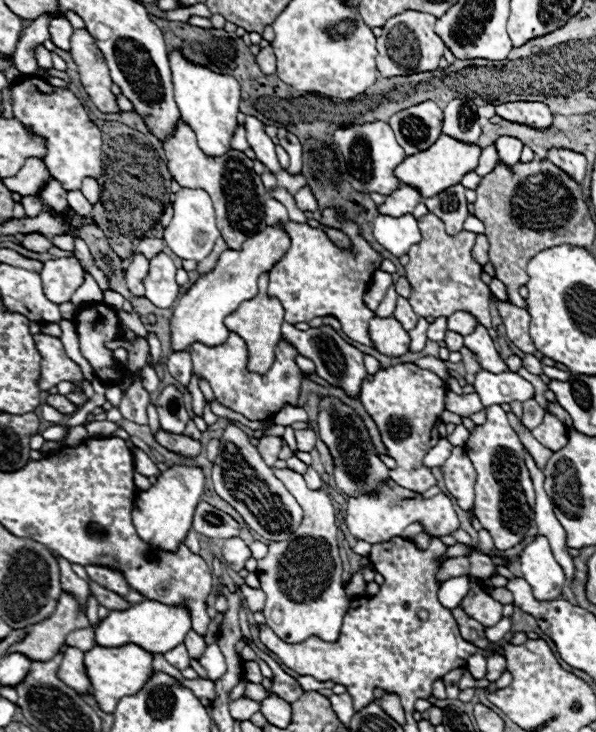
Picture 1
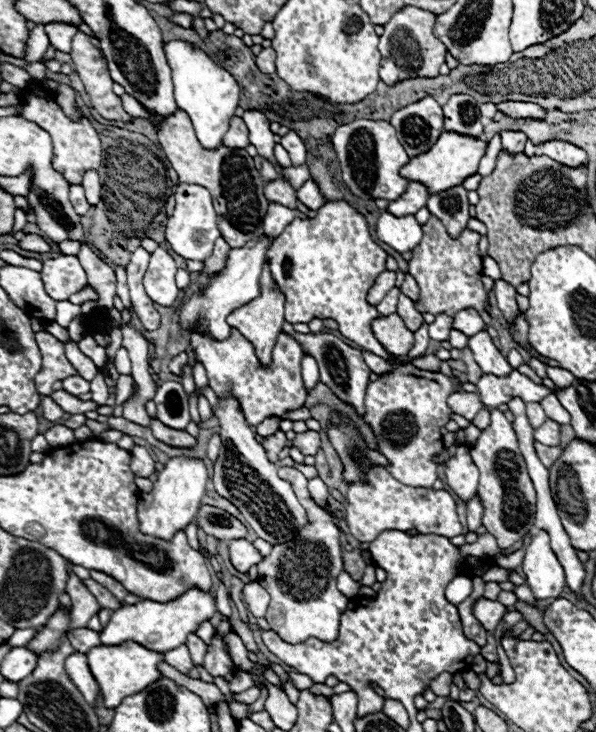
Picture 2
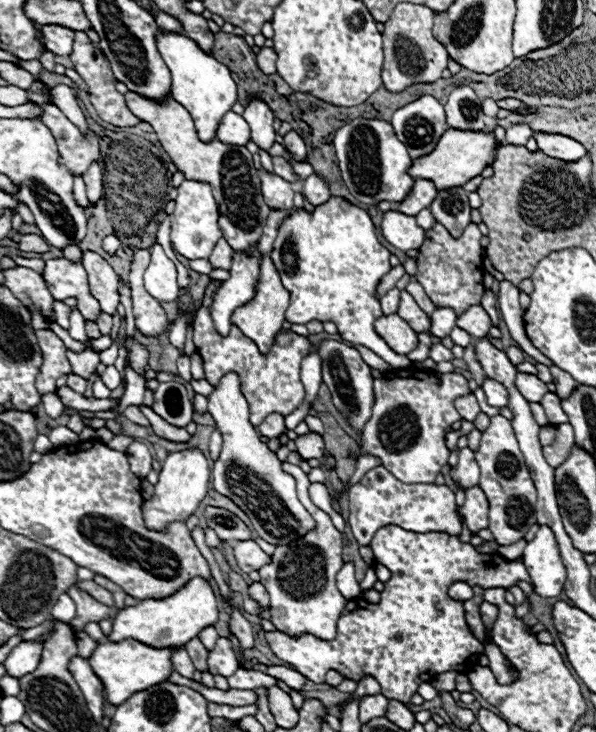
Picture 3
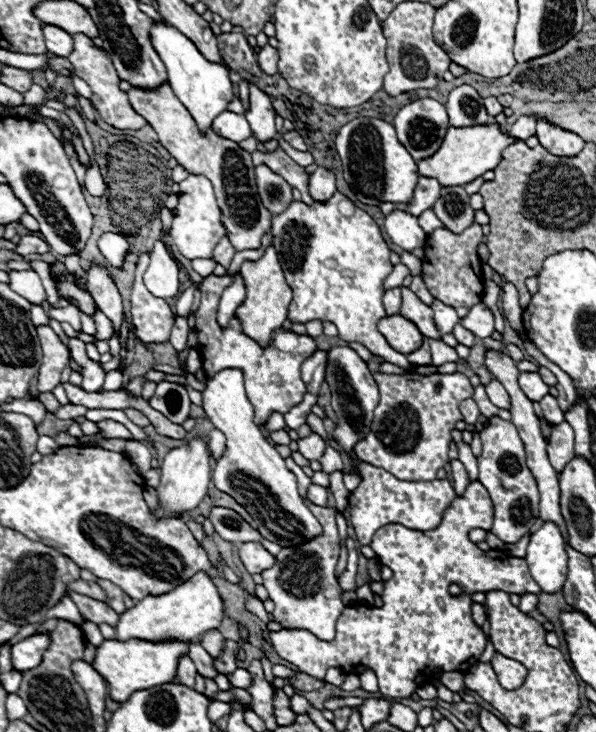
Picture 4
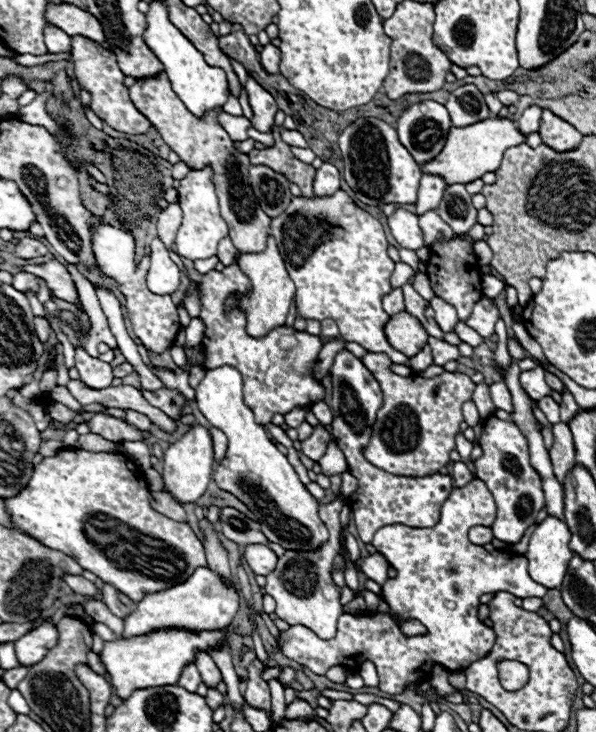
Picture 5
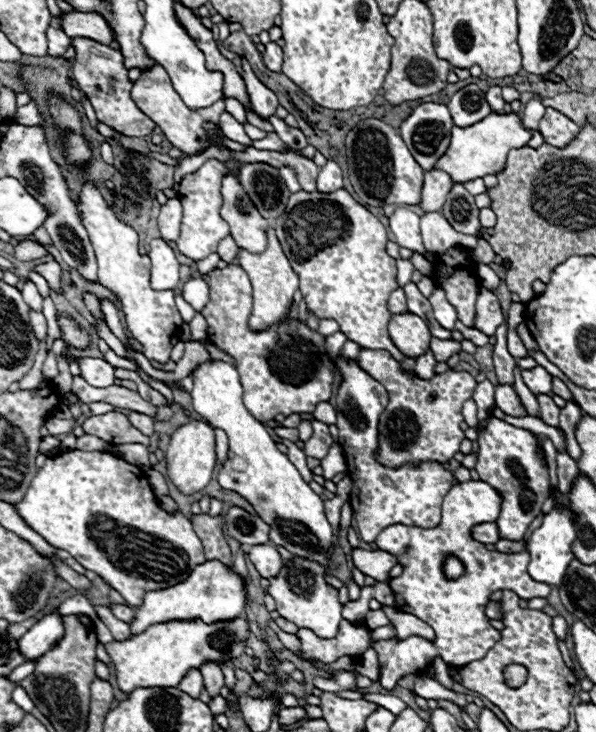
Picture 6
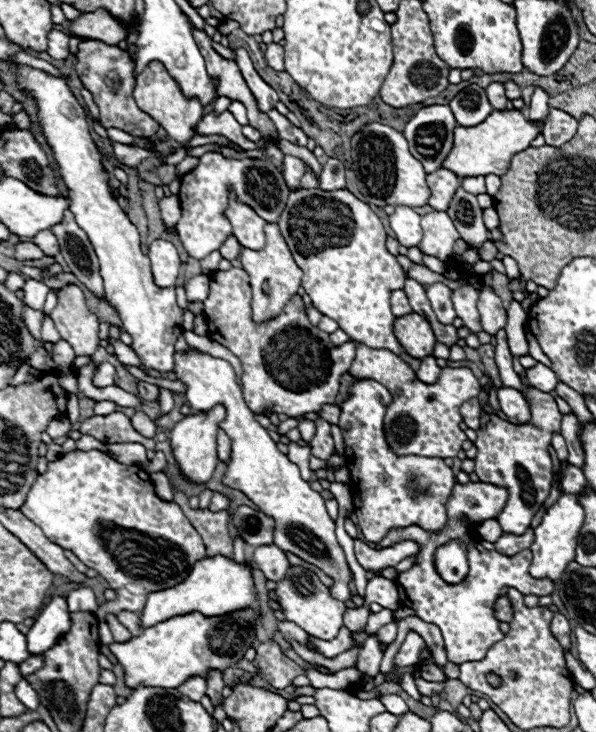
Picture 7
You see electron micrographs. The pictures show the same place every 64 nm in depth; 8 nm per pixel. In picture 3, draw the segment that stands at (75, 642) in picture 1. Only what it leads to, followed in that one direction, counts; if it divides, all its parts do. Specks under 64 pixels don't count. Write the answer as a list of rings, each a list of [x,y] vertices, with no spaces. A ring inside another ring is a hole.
[[[78,632],[78,650],[80,650],[80,656],[82,658],[90,658],[96,646],[98,646],[98,642],[94,642],[88,634]]]

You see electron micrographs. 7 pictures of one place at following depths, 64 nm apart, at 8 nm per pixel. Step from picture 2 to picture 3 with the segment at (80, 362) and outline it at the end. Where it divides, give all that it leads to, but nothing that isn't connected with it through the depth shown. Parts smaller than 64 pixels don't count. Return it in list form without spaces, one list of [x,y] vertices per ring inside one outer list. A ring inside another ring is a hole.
[[[68,350],[68,360],[70,360],[70,366],[72,366],[72,372],[80,374],[82,378],[90,378],[90,374],[100,364],[98,354],[92,352],[92,350],[84,350],[82,354],[74,354],[72,350]]]

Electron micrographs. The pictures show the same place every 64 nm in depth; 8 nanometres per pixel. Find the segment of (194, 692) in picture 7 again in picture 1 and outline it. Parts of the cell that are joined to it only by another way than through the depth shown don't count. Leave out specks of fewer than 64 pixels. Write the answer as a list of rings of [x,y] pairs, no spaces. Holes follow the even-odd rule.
[[[184,644],[168,650],[168,652],[164,654],[164,658],[166,658],[174,668],[178,668],[178,670],[184,670],[184,668],[190,666],[190,656],[188,656],[188,650],[186,650]]]

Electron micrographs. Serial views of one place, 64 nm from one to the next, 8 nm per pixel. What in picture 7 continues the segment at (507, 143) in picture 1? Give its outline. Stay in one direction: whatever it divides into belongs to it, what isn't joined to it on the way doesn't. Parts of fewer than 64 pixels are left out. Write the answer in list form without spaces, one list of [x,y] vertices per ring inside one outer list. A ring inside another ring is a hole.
[[[534,88],[534,94],[532,94],[532,102],[528,106],[528,118],[532,118],[532,122],[542,122],[546,116],[548,116],[548,100],[550,96],[542,90],[542,88]]]

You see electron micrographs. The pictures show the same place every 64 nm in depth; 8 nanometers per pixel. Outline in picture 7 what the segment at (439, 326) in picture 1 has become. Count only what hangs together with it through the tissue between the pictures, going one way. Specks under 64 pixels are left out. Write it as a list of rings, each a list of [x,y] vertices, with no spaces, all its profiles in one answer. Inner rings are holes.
[[[436,282],[436,284],[426,286],[426,296],[430,300],[430,306],[436,318],[444,324],[452,324],[456,318],[456,310],[452,304],[452,288],[448,288],[442,282]]]

